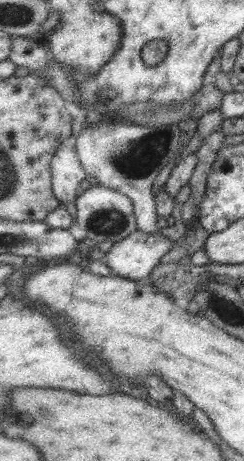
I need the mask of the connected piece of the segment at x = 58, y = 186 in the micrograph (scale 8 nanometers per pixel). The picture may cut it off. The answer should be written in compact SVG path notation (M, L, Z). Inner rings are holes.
M72 145L58 146L49 162L53 197L60 206L75 202L77 188L83 179L89 179L79 163L76 151Z

